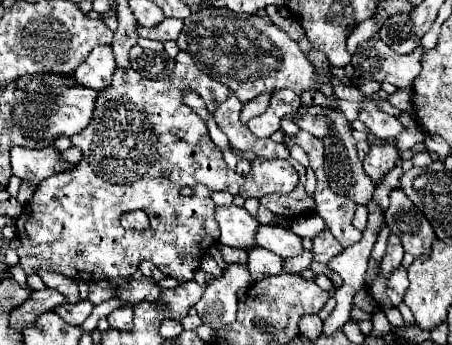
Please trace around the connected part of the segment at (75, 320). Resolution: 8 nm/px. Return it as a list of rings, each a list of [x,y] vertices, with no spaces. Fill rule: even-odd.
[[[79,300],[75,304],[63,304],[63,306],[57,306],[55,312],[69,324],[73,326],[81,326],[85,322],[85,318],[91,314],[93,310],[93,304],[89,300]]]

